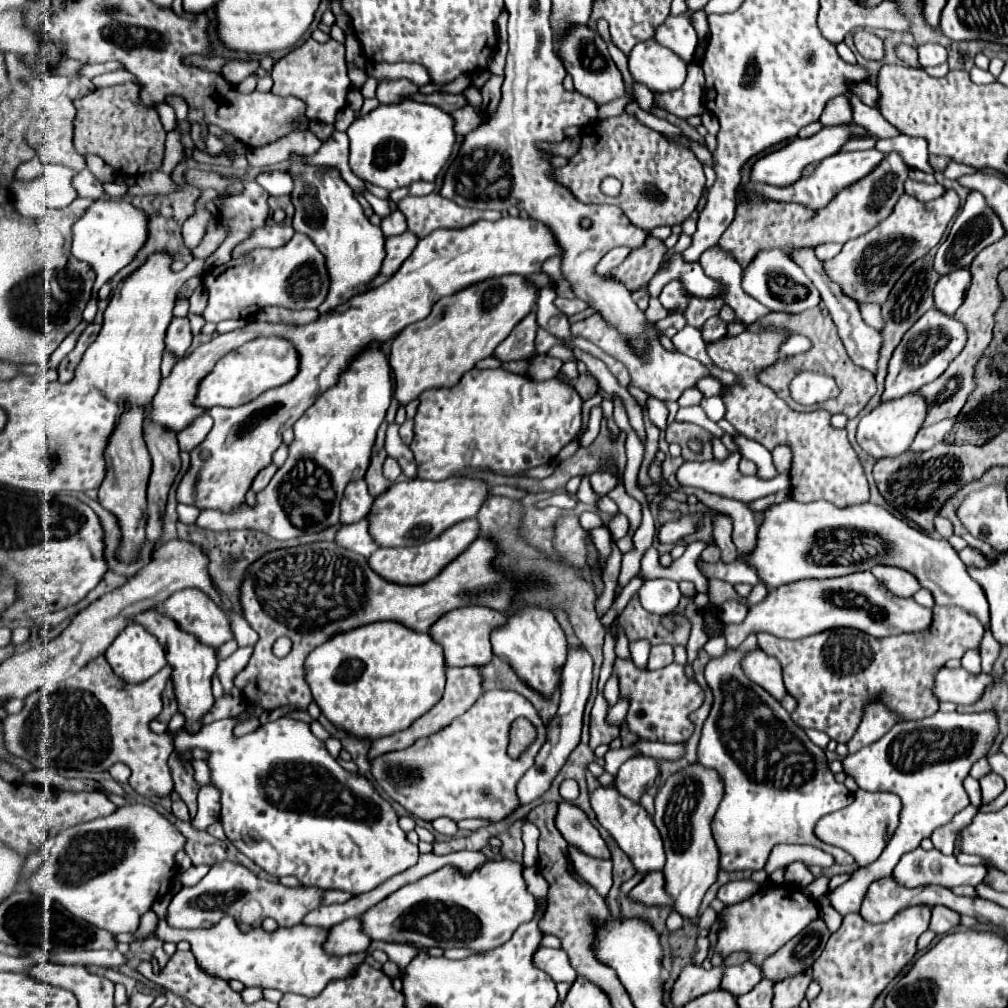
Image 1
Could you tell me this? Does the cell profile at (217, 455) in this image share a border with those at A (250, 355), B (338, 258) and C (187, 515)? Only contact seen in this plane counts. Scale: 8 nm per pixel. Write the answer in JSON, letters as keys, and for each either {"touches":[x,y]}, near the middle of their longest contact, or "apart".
{"A":{"touches":[259,394]},"B":{"touches":[345,302]},"C":{"touches":[189,504]}}

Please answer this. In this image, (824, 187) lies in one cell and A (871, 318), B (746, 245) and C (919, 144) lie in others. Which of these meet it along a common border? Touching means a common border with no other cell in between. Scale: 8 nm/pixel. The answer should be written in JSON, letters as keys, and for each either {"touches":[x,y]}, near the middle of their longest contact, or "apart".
{"A":"apart","B":{"touches":[804,204]},"C":{"touches":[880,151]}}

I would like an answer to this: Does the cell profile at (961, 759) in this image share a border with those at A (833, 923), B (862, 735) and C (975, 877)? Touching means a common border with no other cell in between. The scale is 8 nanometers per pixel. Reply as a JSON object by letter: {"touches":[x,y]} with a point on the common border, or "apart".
{"A":{"touches":[833,906]},"B":{"touches":[874,741]},"C":{"touches":[901,856]}}

